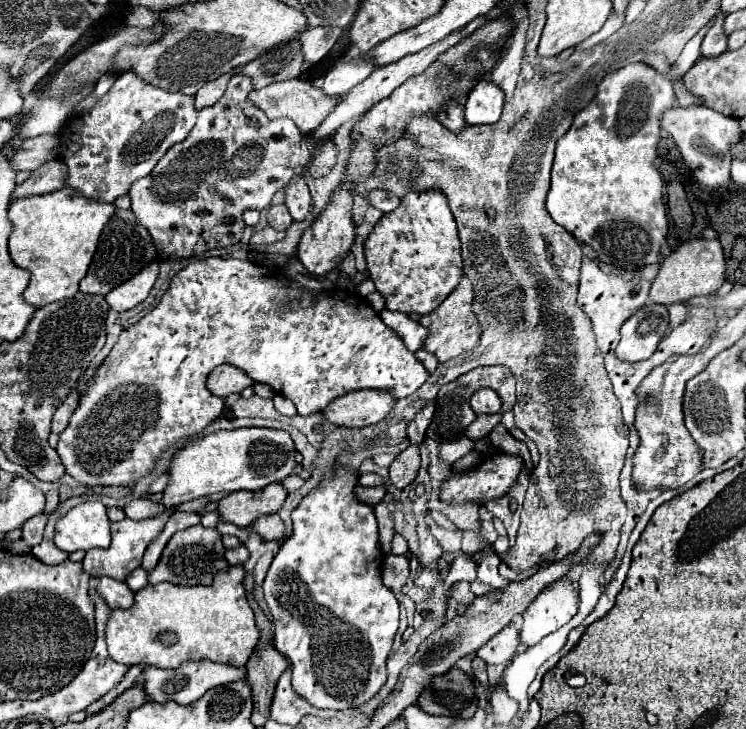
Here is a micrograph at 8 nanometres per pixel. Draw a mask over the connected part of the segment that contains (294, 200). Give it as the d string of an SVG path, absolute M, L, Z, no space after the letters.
M294 176L286 186L284 186L284 192L286 192L286 208L290 212L290 216L294 220L304 220L306 214L310 212L310 192L308 192L308 186L306 186L306 180L302 176Z

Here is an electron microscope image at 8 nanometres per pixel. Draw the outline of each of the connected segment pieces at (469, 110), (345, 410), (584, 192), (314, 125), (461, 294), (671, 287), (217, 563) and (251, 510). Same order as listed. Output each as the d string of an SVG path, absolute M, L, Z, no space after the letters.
M480 80L472 88L472 92L464 104L466 122L472 126L496 124L502 114L502 106L504 106L502 88L498 88L498 84L490 82L490 80Z
M358 390L346 396L340 396L326 408L324 418L332 424L346 426L346 428L364 428L384 420L398 398L384 390Z
M710 24L704 26L684 48L680 58L671 66L668 74L656 72L652 66L636 62L604 76L598 84L594 100L576 114L570 130L556 144L556 158L552 166L552 188L548 192L546 208L554 222L564 226L574 238L582 240L598 252L598 260L614 264L624 270L636 270L660 260L660 244L668 236L666 206L662 202L664 182L654 166L656 148L660 142L660 120L666 110L676 104L672 80L688 72L700 58L700 44Z
M292 78L292 80L282 80L282 82L268 84L262 90L252 90L250 92L250 102L254 102L270 120L276 120L276 118L294 120L294 124L298 126L302 136L310 136L312 132L318 130L318 126L324 122L324 118L336 108L340 98L324 94L318 86L314 86L310 82L304 82L300 78Z
M464 276L462 282L458 284L458 288L438 306L438 310L434 310L434 314L420 318L420 324L428 330L424 350L434 354L438 358L438 362L446 362L460 354L468 354L478 346L480 334L482 334L482 324L478 320L478 316L472 312L472 302L474 302L474 288L472 288L472 282Z
M690 240L676 248L658 270L658 276L652 282L650 298L656 304L676 304L688 302L696 296L712 296L724 284L724 254L718 240Z
M202 524L190 526L186 530L176 532L170 538L156 568L148 574L148 582L150 584L170 582L170 584L182 584L182 586L196 586L196 584L208 586L218 572L226 572L230 568L230 564L224 558L224 552L226 548L216 528L204 528Z
M270 484L270 488L262 488L262 492L234 492L226 494L218 502L220 518L226 518L230 524L236 526L250 526L258 516L276 514L284 504L288 492L278 484Z

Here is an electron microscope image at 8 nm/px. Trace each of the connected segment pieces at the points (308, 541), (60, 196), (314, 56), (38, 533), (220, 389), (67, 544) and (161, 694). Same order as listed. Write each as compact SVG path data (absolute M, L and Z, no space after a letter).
M332 466L330 470L326 470L326 474L322 476L322 482L312 488L302 500L300 504L292 510L292 534L284 540L284 544L280 546L280 550L276 552L270 570L266 574L266 580L262 584L264 588L264 600L270 608L272 614L272 624L274 624L274 646L278 652L282 652L286 658L290 658L292 662L292 688L306 698L310 704L314 704L316 708L332 708L332 710L344 710L344 708L356 708L360 704L364 704L366 700L370 700L386 682L386 658L392 650L392 642L394 642L394 634L398 630L398 600L394 596L394 592L390 588L384 586L382 582L382 548L380 548L380 534L378 534L378 524L376 524L376 516L374 516L374 508L360 502L354 494L354 488L358 486L358 470L352 470L348 466Z
M62 188L42 196L14 198L10 202L10 256L20 268L32 272L30 286L24 292L26 302L40 308L56 300L72 298L78 292L78 282L86 276L92 256L98 248L100 234L114 212L114 204L84 198L74 188Z
M310 28L300 34L300 44L304 52L304 60L308 64L320 62L340 38L340 28Z
M38 514L30 520L26 520L26 524L22 526L22 540L26 540L26 544L30 548L42 542L42 532L44 532L48 518L50 518L50 514Z
M222 364L222 366L214 368L214 372L210 372L206 384L208 384L212 394L216 394L220 398L226 398L232 392L242 392L244 388L252 386L254 380L250 376L246 376L246 372L242 368Z
M88 500L72 508L56 524L54 544L64 552L108 548L110 546L110 520L106 506L100 500Z
M196 660L196 662L186 662L180 668L170 668L170 670L150 666L144 674L140 674L136 684L142 684L150 696L150 700L154 700L154 702L176 700L180 704L190 704L190 702L198 700L206 690L222 686L226 682L242 680L244 676L246 676L246 666L236 668L236 666L226 666L226 664L212 662L212 660Z

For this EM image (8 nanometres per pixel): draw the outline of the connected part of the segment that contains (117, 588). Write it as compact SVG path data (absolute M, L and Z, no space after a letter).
M100 578L98 584L98 594L104 596L106 604L116 610L116 608L130 608L134 604L134 592L128 588L126 582L118 582L114 578Z

